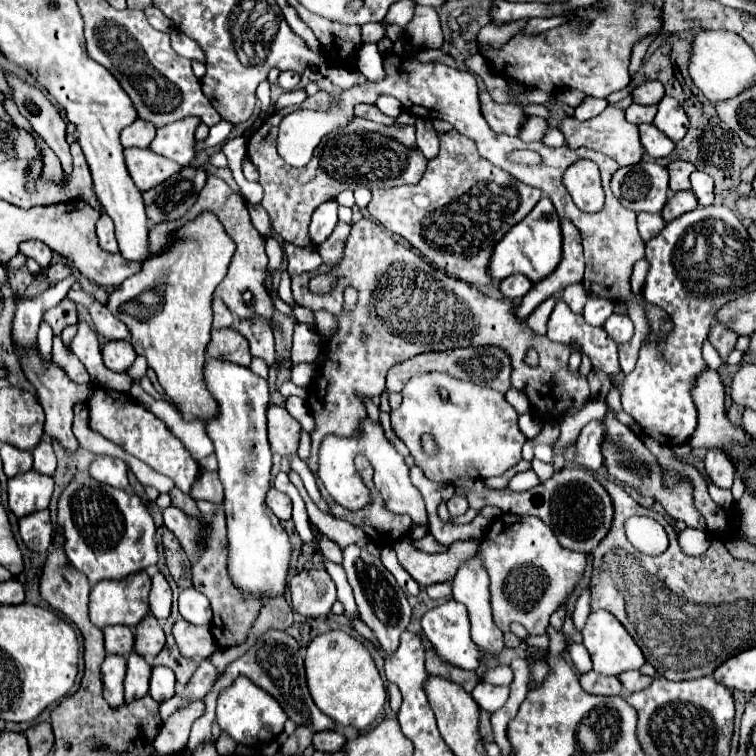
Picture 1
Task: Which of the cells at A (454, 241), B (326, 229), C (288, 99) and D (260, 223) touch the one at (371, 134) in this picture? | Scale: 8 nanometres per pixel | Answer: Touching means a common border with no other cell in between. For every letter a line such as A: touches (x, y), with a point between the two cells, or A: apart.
A: touches (404, 183)
B: touches (310, 220)
C: touches (282, 109)
D: touches (268, 215)

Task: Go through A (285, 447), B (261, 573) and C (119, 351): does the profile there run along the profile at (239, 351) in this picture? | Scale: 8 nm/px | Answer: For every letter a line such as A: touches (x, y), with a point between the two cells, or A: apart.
A: apart
B: touches (228, 361)
C: apart

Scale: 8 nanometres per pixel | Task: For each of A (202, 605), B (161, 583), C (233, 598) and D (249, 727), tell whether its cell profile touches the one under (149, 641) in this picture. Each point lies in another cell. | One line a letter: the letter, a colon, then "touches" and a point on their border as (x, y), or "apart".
A: apart
B: touches (155, 617)
C: apart
D: apart

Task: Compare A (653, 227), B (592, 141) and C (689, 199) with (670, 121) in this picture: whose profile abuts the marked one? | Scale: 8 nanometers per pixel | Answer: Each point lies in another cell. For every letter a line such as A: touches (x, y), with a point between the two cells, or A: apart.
A: apart
B: apart
C: apart

